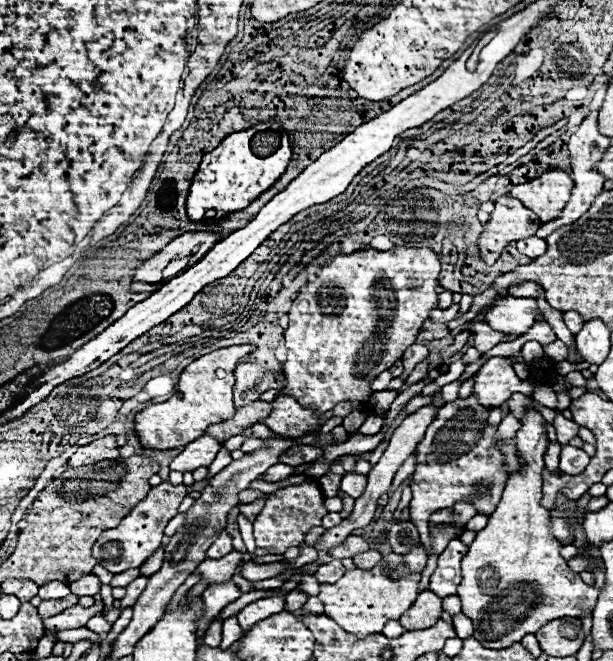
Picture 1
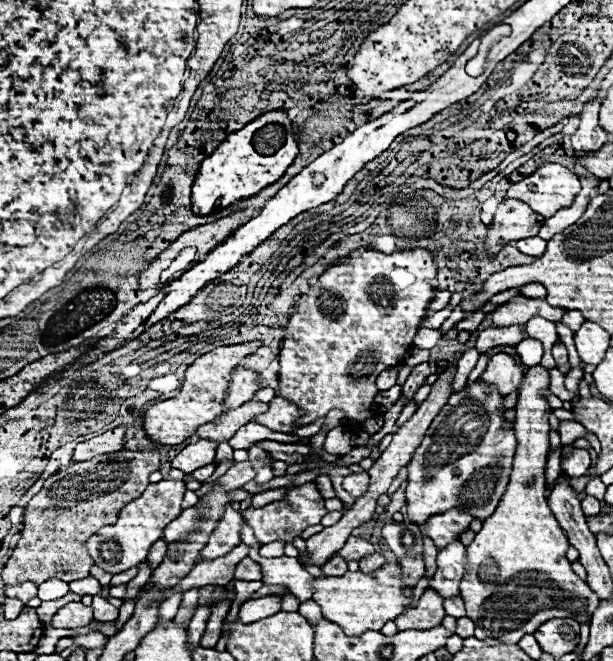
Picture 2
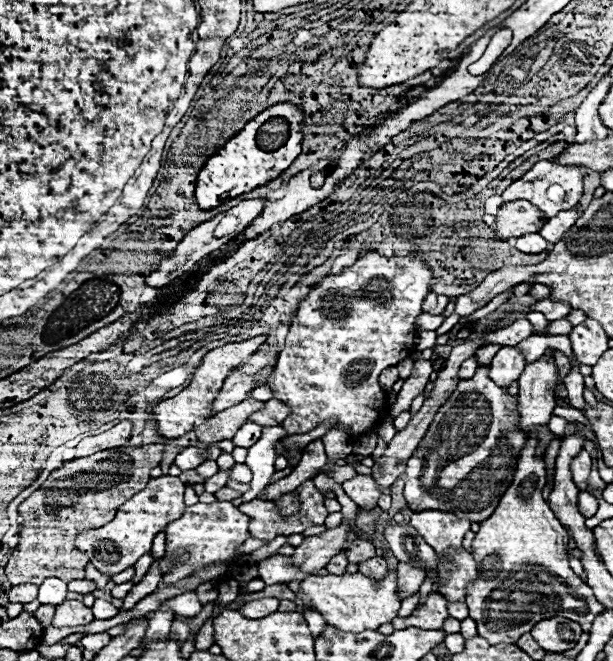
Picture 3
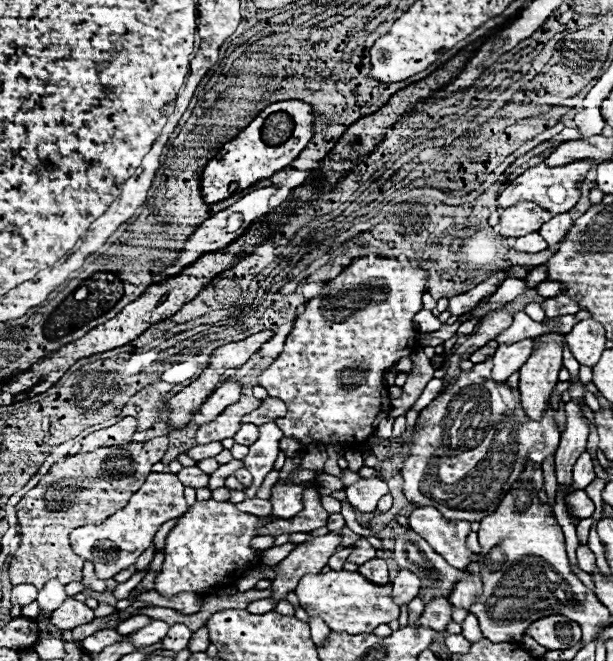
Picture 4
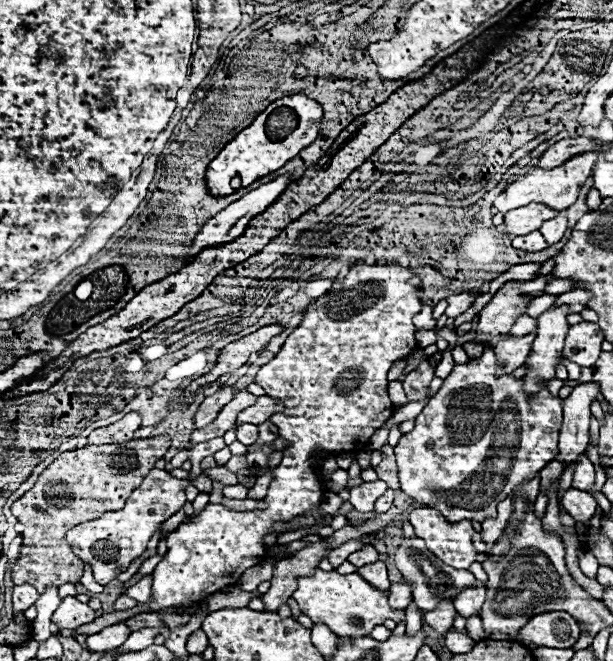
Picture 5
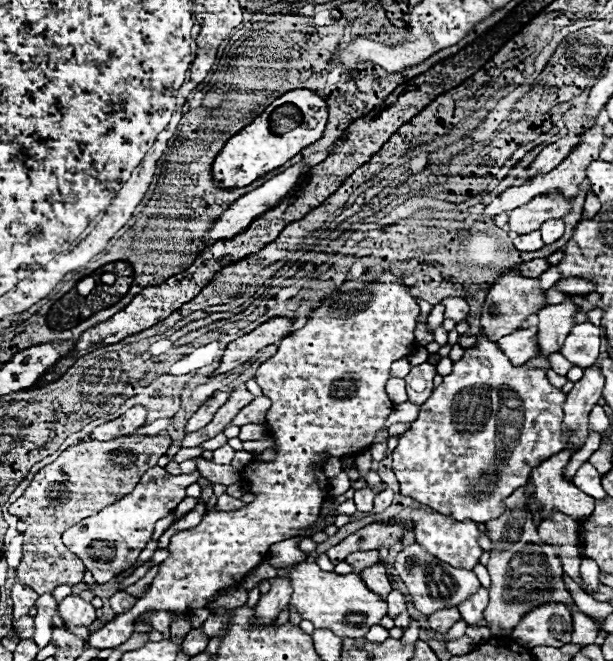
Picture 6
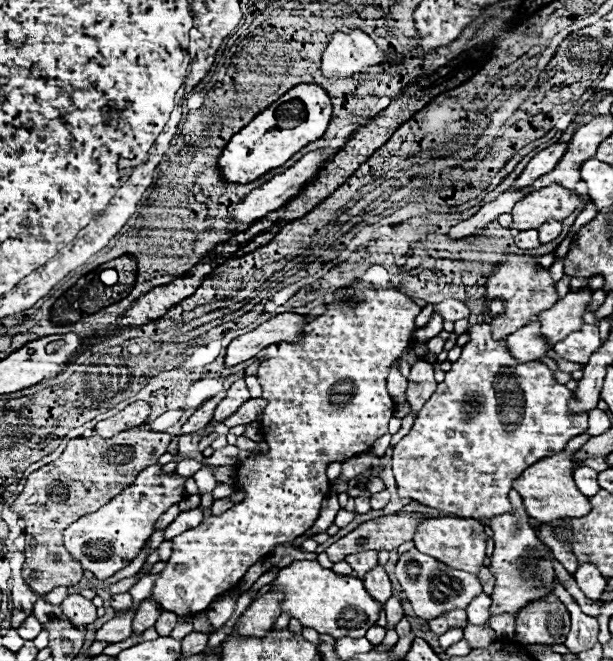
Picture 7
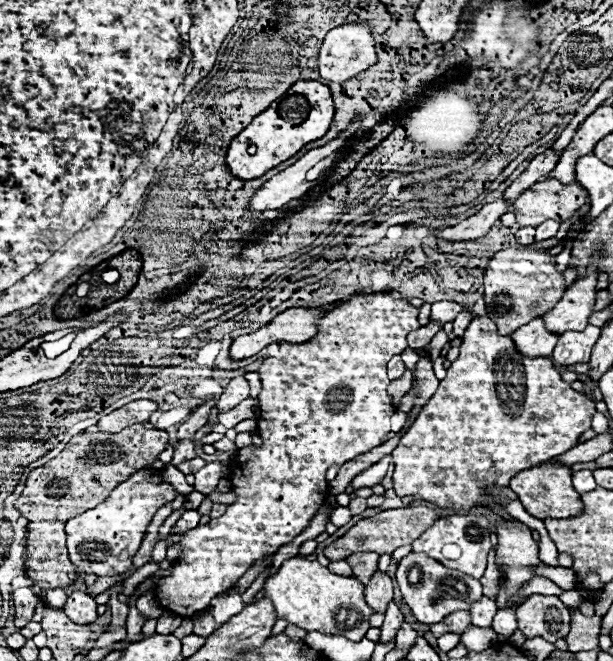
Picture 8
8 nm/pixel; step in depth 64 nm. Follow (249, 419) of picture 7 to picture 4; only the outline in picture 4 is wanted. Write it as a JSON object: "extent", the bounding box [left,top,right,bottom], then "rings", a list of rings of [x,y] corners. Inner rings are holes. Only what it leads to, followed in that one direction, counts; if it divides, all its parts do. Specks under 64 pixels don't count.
{"extent":[242,398,286,426],"rings":[[[264,398],[260,408],[258,410],[252,410],[250,414],[244,414],[242,416],[242,424],[256,424],[256,426],[262,426],[270,420],[276,420],[276,418],[282,418],[286,414],[286,404],[278,398]]]}

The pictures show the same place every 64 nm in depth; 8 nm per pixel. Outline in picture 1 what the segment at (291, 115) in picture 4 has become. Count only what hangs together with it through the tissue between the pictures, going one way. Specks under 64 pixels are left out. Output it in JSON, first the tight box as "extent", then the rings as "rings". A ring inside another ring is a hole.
{"extent":[186,120,292,220],"rings":[[[270,120],[270,122],[260,122],[258,126],[250,126],[246,130],[240,130],[240,132],[234,132],[230,136],[226,136],[218,148],[214,148],[212,152],[204,154],[202,162],[200,162],[200,168],[196,172],[196,176],[192,178],[192,190],[188,194],[188,202],[186,202],[186,210],[188,210],[188,216],[190,220],[218,220],[234,210],[242,210],[246,208],[252,200],[256,200],[264,190],[268,190],[284,172],[286,172],[286,166],[292,158],[292,146],[286,138],[286,130],[282,128],[280,122],[276,120]],[[264,130],[272,130],[272,132],[280,132],[282,136],[282,144],[280,148],[266,156],[266,158],[260,158],[252,152],[250,148],[250,140],[258,134],[258,132],[264,132]]]}

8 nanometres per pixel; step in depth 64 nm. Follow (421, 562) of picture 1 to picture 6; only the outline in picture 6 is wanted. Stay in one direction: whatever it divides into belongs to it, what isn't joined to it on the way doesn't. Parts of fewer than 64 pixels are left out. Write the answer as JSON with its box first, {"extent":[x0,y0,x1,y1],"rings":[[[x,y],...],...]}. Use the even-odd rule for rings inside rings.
{"extent":[386,588,406,618],"rings":[[[394,588],[388,598],[386,598],[386,604],[388,604],[388,616],[390,618],[396,618],[400,612],[406,610],[406,600],[402,596],[402,592],[398,588]]]}

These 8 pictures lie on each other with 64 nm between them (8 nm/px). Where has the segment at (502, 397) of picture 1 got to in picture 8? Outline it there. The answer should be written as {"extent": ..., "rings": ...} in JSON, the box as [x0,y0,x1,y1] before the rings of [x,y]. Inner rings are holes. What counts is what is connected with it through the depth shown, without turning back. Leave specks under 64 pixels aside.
{"extent":[512,318,560,358],"rings":[[[542,318],[530,320],[526,326],[518,328],[512,334],[512,340],[514,340],[518,352],[528,356],[528,358],[550,356],[556,342],[558,342],[558,338],[560,338],[560,334],[554,334],[554,332],[546,330]]]}

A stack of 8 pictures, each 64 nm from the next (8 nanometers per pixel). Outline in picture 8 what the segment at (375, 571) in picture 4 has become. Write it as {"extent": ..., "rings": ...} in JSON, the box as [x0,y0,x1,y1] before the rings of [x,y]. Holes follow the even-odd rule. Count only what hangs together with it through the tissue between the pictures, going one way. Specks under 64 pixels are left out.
{"extent":[366,572,394,612],"rings":[[[376,572],[372,576],[372,580],[366,584],[366,602],[370,608],[374,608],[376,612],[386,612],[386,606],[392,602],[392,596],[394,596],[394,588],[392,588],[392,580],[382,574],[382,572]]]}

